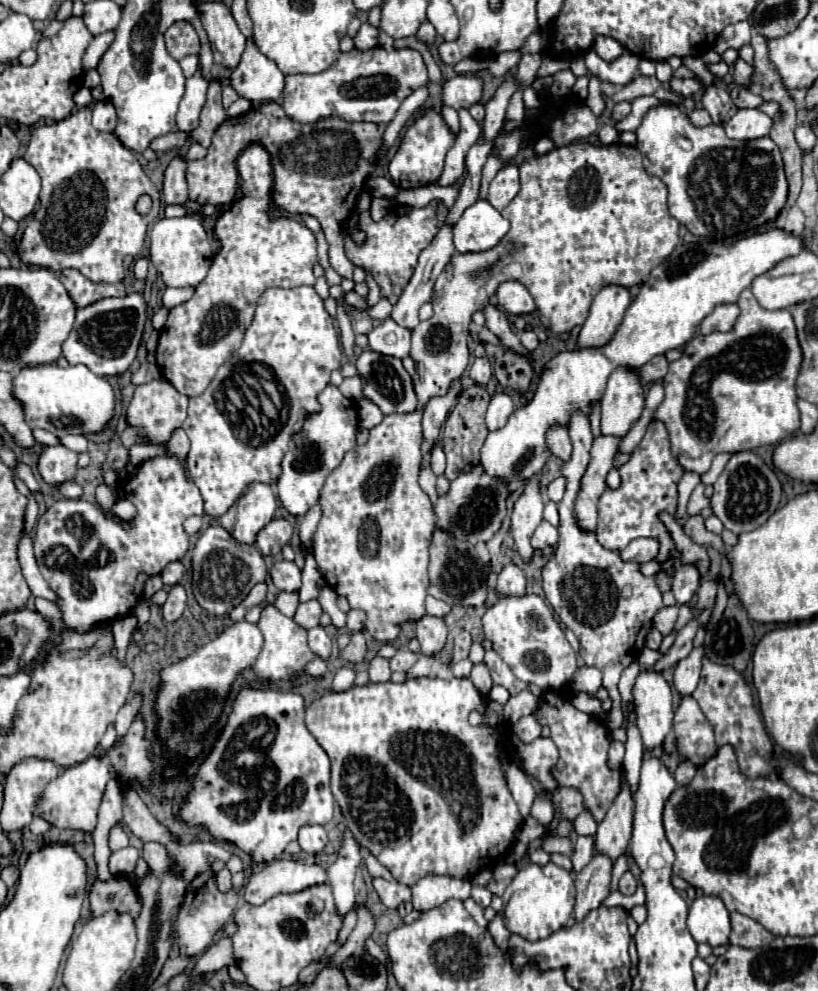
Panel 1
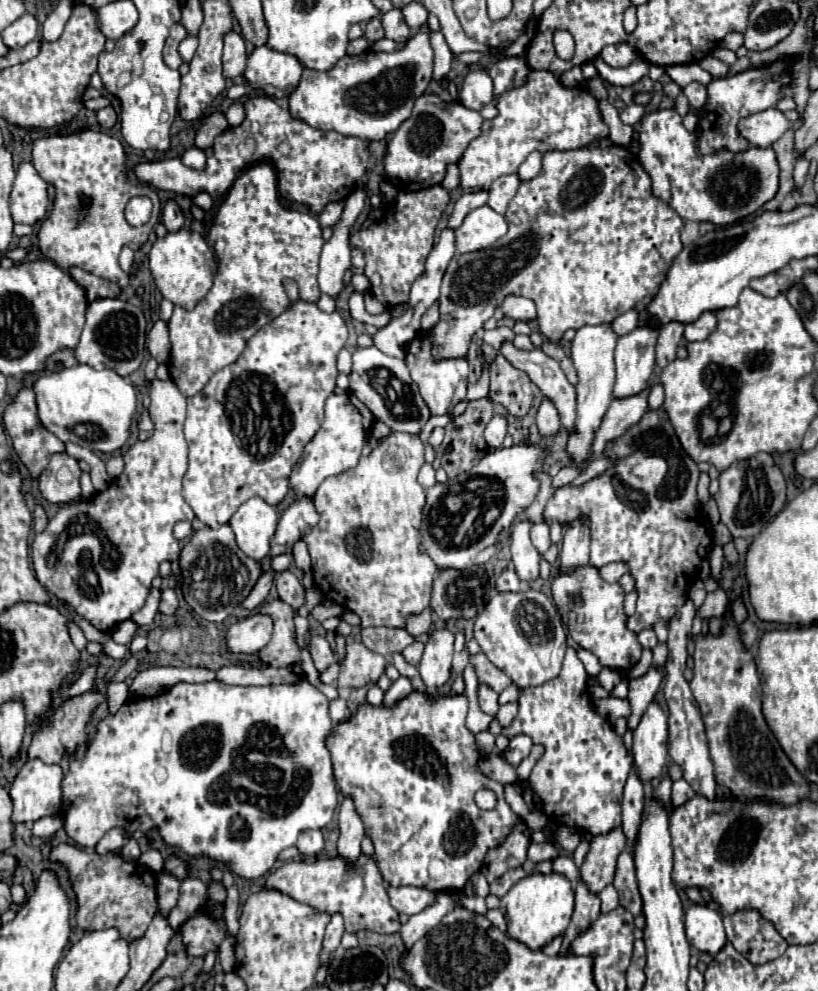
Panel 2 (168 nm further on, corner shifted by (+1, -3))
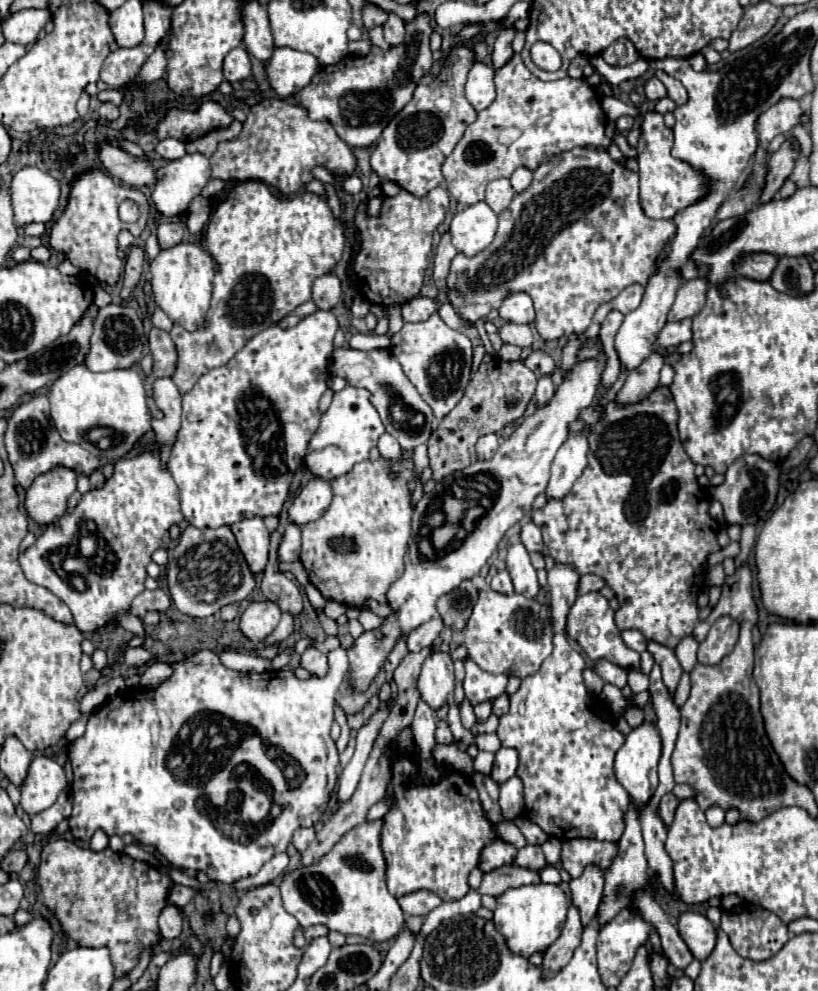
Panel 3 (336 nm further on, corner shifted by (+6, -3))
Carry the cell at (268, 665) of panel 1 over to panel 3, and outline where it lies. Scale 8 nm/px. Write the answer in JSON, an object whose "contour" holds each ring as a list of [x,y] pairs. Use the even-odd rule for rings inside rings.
{"contour":[[[283,613],[281,617],[281,623],[275,627],[275,631],[267,637],[267,643],[273,645],[273,643],[281,643],[285,641],[289,635],[293,633],[293,617],[289,613]]]}

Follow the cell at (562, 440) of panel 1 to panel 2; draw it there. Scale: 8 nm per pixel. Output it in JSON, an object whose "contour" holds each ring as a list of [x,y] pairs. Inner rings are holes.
{"contour":[[[544,399],[538,415],[536,415],[536,423],[538,423],[538,431],[542,437],[552,439],[556,433],[560,433],[560,417],[556,407],[550,403],[550,399]]]}

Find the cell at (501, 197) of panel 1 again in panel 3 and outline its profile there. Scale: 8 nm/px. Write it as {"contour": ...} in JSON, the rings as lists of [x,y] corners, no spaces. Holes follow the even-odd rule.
{"contour":[[[495,179],[495,181],[491,181],[491,183],[487,185],[485,203],[487,203],[495,213],[501,213],[503,209],[507,209],[513,197],[515,197],[515,191],[513,191],[509,179]]]}

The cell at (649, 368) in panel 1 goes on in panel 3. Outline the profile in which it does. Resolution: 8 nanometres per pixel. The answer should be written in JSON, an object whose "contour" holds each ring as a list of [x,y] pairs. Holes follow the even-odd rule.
{"contour":[[[695,277],[685,281],[677,291],[675,303],[669,311],[669,321],[681,321],[697,315],[705,305],[707,289],[709,289],[709,281],[705,277]]]}

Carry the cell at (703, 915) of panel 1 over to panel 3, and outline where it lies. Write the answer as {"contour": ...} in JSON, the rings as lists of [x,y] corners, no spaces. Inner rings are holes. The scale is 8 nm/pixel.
{"contour":[[[687,911],[679,917],[677,929],[679,929],[681,939],[687,943],[689,951],[693,953],[693,957],[697,961],[705,961],[711,955],[711,951],[715,947],[717,931],[705,915]]]}

